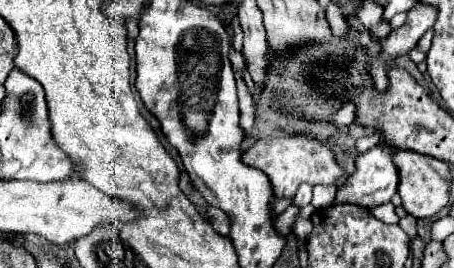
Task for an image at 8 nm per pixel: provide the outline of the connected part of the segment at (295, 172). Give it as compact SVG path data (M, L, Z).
M298 135L290 139L274 139L274 137L258 139L250 149L242 153L242 163L264 171L270 177L274 195L290 197L290 199L296 195L296 189L300 183L310 183L310 185L334 183L336 185L344 177L344 171L338 167L330 149L326 149L324 143L312 135Z

